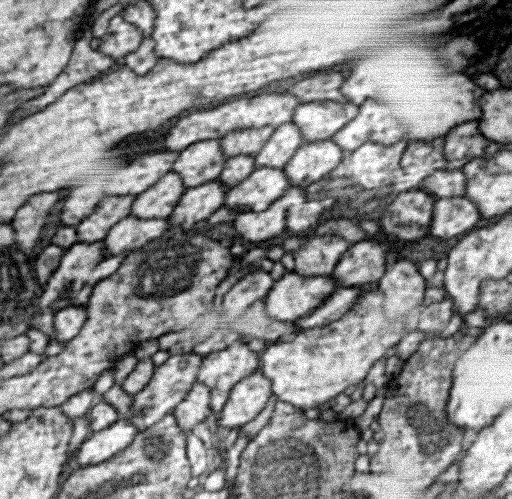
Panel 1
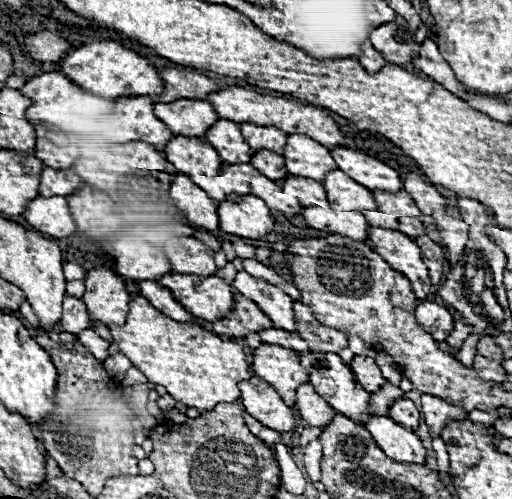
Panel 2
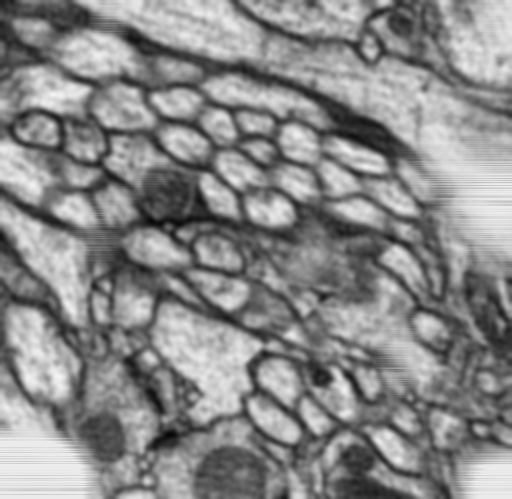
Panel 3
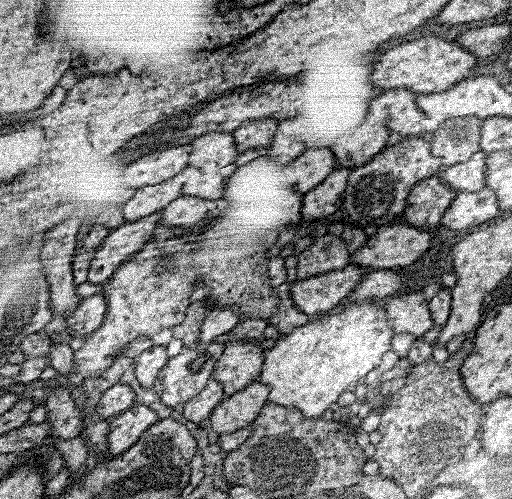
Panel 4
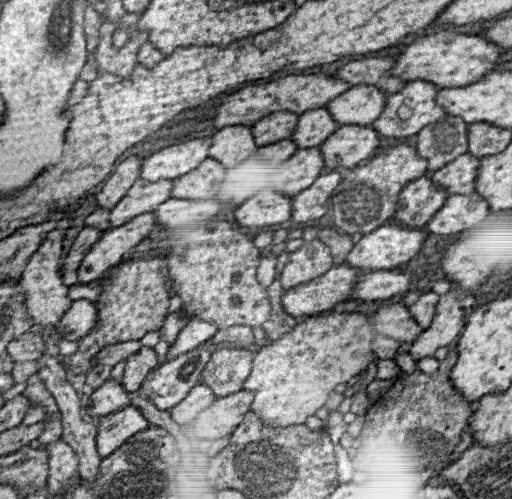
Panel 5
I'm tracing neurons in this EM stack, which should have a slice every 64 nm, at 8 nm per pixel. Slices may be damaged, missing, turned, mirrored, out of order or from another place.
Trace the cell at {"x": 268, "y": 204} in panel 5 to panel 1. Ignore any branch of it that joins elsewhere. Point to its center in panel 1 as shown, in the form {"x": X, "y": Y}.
{"x": 257, "y": 221}

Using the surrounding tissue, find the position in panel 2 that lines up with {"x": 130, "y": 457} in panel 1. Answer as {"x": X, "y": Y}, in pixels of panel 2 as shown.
{"x": 379, "y": 458}

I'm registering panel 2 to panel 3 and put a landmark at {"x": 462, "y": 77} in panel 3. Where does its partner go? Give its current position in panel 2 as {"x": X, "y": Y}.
{"x": 466, "y": 89}

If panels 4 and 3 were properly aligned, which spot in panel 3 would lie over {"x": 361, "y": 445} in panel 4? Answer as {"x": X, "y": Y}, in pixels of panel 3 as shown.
{"x": 154, "y": 458}

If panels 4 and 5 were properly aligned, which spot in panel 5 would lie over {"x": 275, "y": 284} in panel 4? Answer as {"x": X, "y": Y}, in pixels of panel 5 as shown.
{"x": 259, "y": 289}

